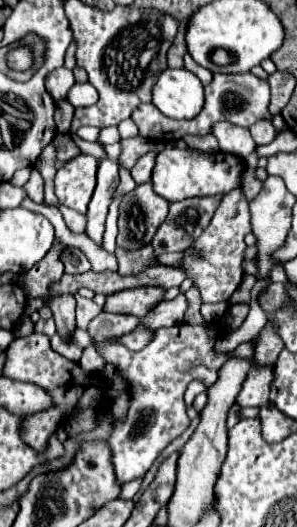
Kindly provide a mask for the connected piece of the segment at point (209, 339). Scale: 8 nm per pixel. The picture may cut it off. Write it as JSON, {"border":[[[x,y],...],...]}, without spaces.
{"border":[[[185,322],[173,328],[159,328],[157,332],[153,332],[151,342],[137,352],[131,352],[121,344],[101,346],[99,342],[93,342],[93,338],[89,338],[89,332],[83,332],[79,328],[73,332],[73,344],[61,342],[59,334],[51,338],[51,348],[67,358],[73,358],[75,352],[83,351],[87,346],[97,346],[97,352],[103,356],[105,364],[113,364],[113,368],[123,376],[123,380],[129,386],[127,414],[123,420],[117,420],[113,416],[113,432],[109,438],[117,480],[121,484],[143,476],[151,468],[155,458],[167,448],[167,444],[181,436],[189,426],[190,420],[184,403],[187,384],[199,380],[205,384],[205,388],[209,388],[219,378],[219,370],[229,358],[245,358],[251,362],[251,368],[247,372],[245,382],[241,384],[241,392],[237,394],[235,404],[241,408],[259,408],[269,402],[269,390],[275,378],[273,366],[257,366],[255,346],[251,342],[239,344],[233,352],[217,352],[215,342],[217,338],[207,334],[207,326]]]}

